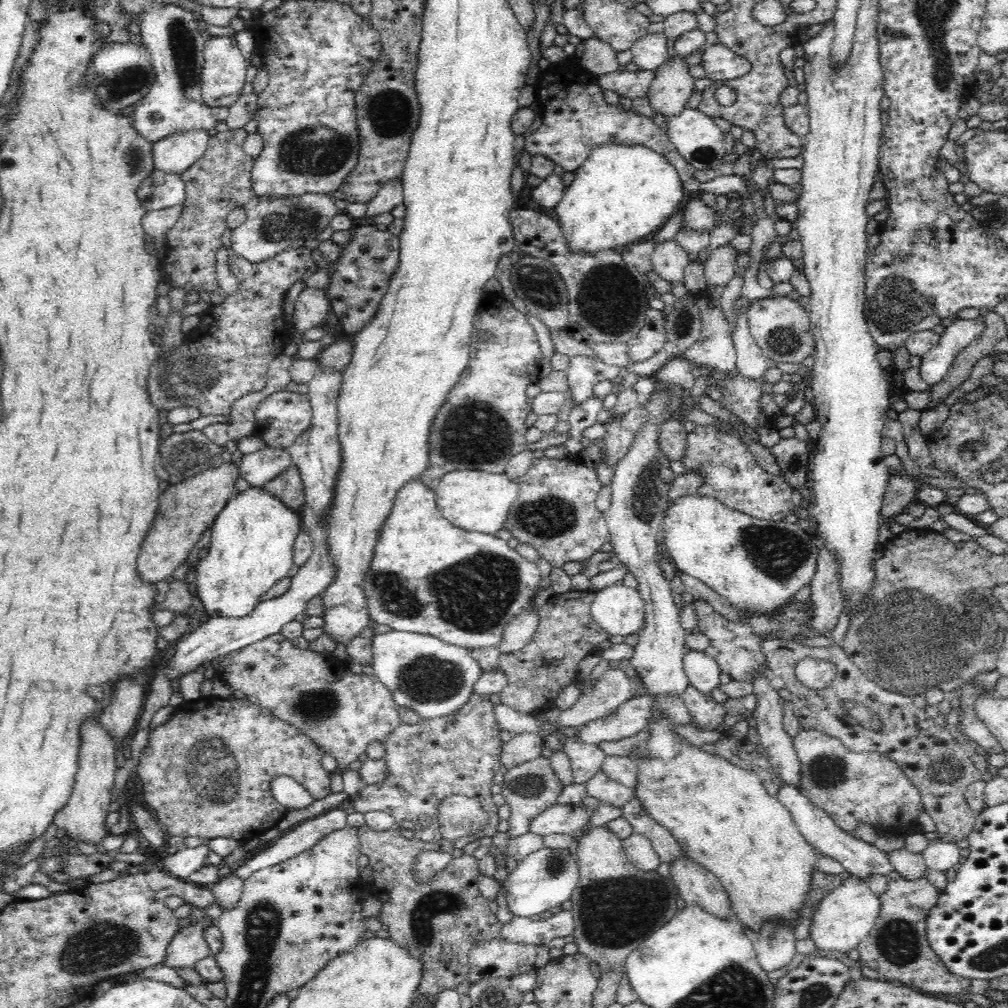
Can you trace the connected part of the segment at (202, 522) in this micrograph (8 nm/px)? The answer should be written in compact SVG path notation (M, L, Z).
M233 461L223 462L217 467L208 464L200 474L170 485L161 492L156 519L144 539L137 559L140 577L151 583L166 580L188 559L202 534L211 528L225 504L236 494L234 485L240 475L239 468Z

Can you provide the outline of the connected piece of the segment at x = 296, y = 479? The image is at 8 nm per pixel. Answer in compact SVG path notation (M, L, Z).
M294 464L277 474L274 480L266 482L264 488L282 499L286 507L294 508L295 511L300 512L305 504L304 483L298 467Z

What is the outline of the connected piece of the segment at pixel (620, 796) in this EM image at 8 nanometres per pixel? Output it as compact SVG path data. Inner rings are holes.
M602 768L596 771L586 782L589 796L600 800L600 804L608 804L622 808L632 798L633 790L615 780L608 778Z

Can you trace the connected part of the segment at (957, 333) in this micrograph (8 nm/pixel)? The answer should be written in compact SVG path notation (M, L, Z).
M982 314L975 319L956 318L951 320L942 334L938 344L921 356L920 376L926 384L938 384L949 368L956 355L965 349L984 330L985 322Z

